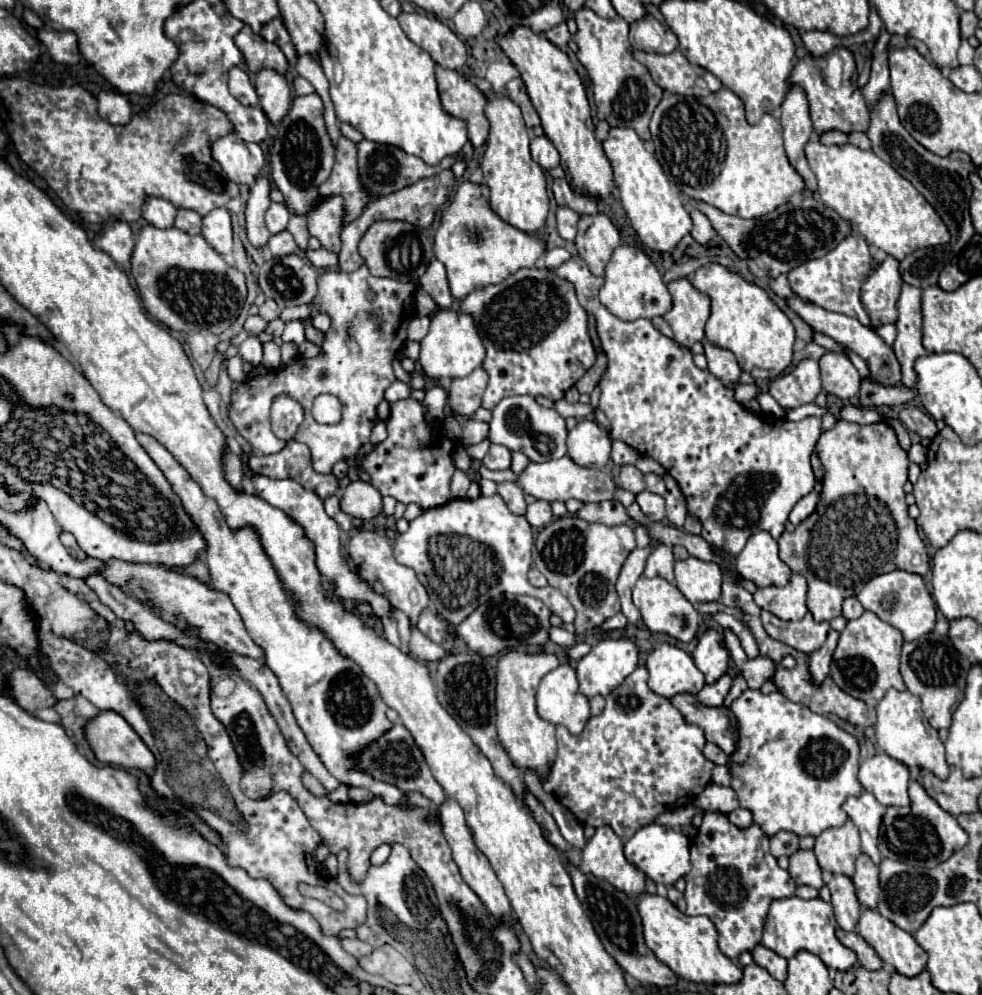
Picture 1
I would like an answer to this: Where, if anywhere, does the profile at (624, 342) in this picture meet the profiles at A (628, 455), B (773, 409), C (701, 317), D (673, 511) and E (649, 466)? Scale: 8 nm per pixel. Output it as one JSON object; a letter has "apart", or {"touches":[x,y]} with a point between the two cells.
{"A":{"touches":[629,445]},"B":{"touches":[772,416]},"C":{"touches":[680,343]},"D":{"touches":[680,489]},"E":{"touches":[655,460]}}

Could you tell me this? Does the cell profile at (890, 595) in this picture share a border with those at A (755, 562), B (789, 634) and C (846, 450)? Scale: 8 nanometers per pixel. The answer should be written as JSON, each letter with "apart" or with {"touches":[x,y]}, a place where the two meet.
{"A":"apart","B":"apart","C":{"touches":[888,572]}}

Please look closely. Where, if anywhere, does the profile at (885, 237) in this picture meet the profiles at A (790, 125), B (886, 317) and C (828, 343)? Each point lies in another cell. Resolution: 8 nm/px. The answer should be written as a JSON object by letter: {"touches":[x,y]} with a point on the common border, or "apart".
{"A":{"touches":[809,163]},"B":{"touches":[894,257]},"C":"apart"}

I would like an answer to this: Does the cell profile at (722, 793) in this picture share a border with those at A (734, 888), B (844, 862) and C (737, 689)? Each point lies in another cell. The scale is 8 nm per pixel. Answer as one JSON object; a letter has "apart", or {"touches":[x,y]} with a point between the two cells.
{"A":{"touches":[717,811]},"B":"apart","C":"apart"}

